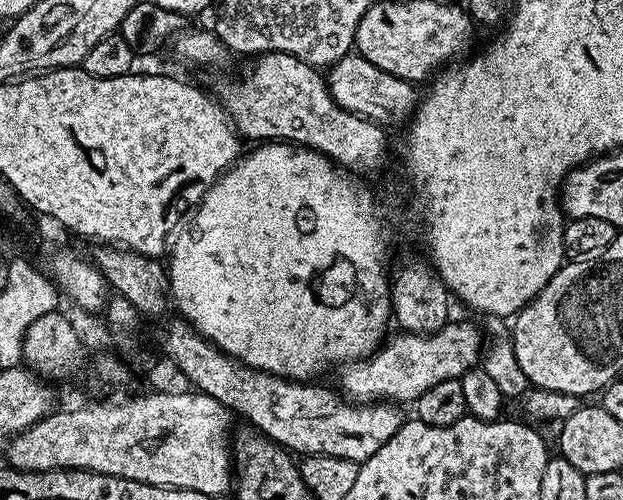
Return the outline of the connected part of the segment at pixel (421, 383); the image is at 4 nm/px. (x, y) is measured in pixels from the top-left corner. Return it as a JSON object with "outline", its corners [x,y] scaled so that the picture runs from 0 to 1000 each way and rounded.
{"outline":[[[726,642],[692,670],[639,668],[629,668],[600,710],[549,736],[547,782],[559,800],[578,806],[632,802],[640,810],[660,810],[676,794],[676,786],[682,786],[682,778],[695,778],[695,770],[708,762],[742,760],[751,742],[770,732],[777,714],[777,664],[756,646]]]}

